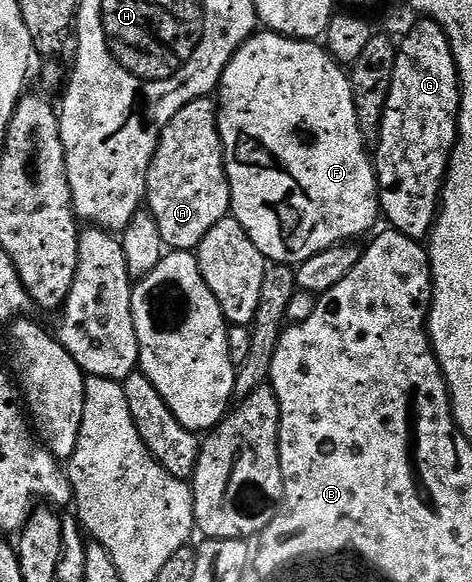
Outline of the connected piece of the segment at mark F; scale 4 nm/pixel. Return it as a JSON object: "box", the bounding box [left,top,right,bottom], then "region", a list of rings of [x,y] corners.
{"box":[219,32,382,264],"region":[[[257,32],[252,38],[248,38],[237,50],[237,55],[229,61],[225,75],[221,77],[219,87],[219,125],[221,128],[222,143],[229,144],[236,134],[242,134],[247,141],[253,142],[253,150],[249,150],[242,156],[241,162],[237,158],[230,157],[227,162],[229,176],[229,191],[231,192],[232,217],[243,224],[247,236],[263,252],[263,256],[273,264],[300,264],[308,258],[323,253],[344,243],[352,243],[360,234],[365,234],[377,222],[377,217],[382,217],[381,195],[377,185],[377,167],[374,159],[365,151],[367,141],[364,132],[361,131],[360,118],[357,115],[356,100],[353,95],[353,83],[346,67],[342,66],[324,45],[313,40],[299,38],[285,38],[281,34],[272,32]]]}

